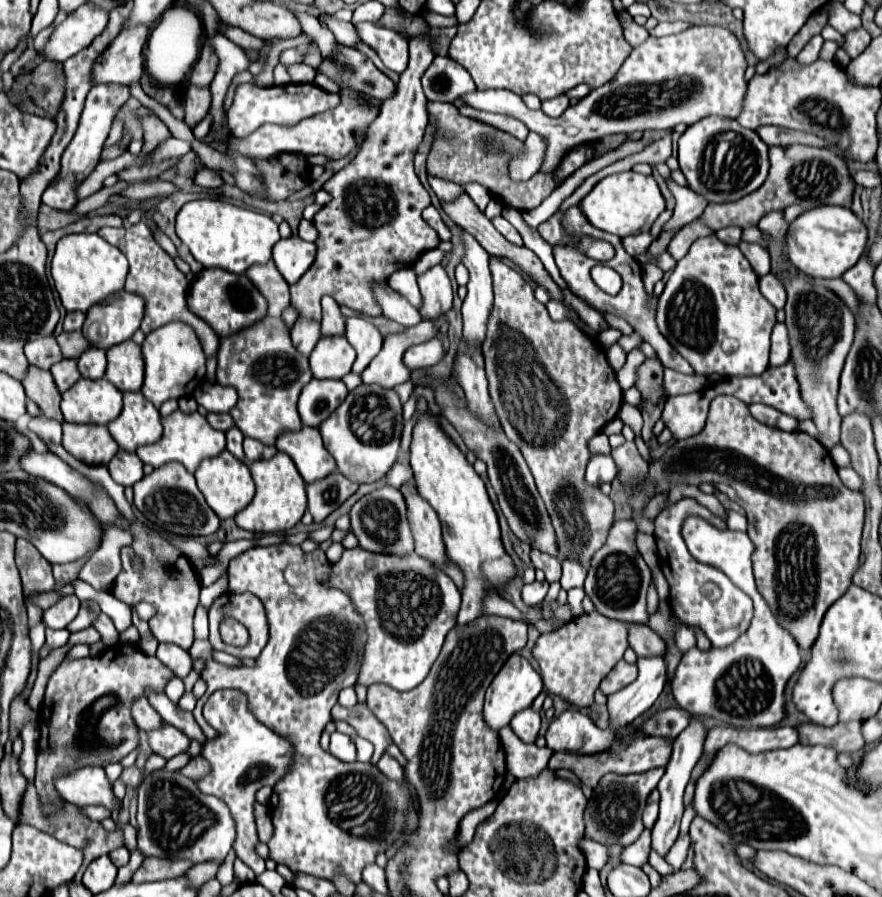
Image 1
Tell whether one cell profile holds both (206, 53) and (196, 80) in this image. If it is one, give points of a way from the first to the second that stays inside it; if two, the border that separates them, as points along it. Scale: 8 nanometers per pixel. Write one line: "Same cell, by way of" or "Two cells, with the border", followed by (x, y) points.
Same cell, by way of (204, 68)

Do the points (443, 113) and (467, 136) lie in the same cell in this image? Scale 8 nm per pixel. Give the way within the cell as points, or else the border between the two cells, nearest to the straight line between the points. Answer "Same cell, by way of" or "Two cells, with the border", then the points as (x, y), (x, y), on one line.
Same cell, by way of (454, 127)

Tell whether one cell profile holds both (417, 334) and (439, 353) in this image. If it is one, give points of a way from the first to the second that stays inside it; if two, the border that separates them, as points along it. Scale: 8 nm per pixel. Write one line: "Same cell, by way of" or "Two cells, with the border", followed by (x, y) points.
Two cells, with the border (414, 372), (404, 367), (403, 356), (405, 352), (415, 344), (438, 337)

